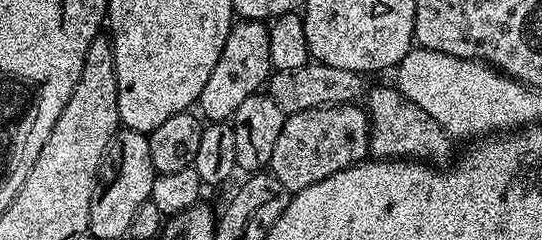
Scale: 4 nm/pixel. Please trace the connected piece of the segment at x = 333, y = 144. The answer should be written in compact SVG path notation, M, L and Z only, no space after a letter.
M357 103L324 105L322 109L308 109L286 116L283 131L279 131L279 140L275 143L275 151L271 151L267 169L275 179L279 179L279 183L283 183L283 187L289 189L290 194L295 194L300 189L306 189L335 175L340 169L358 165L369 156L369 118L364 108Z

